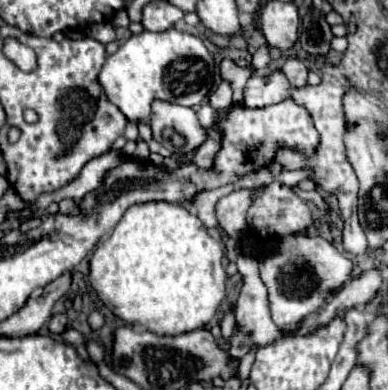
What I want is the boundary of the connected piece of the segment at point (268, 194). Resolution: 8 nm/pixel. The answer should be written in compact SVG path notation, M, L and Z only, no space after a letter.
M273 181L251 205L247 225L261 237L297 235L313 225L313 217L311 207L291 187Z

